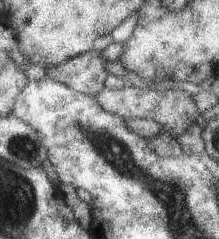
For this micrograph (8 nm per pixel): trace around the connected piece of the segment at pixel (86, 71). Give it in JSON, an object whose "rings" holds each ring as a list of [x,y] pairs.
{"rings":[[[93,48],[58,67],[46,67],[46,76],[75,91],[95,97],[105,89],[104,82],[110,76],[106,70],[109,62]]]}

